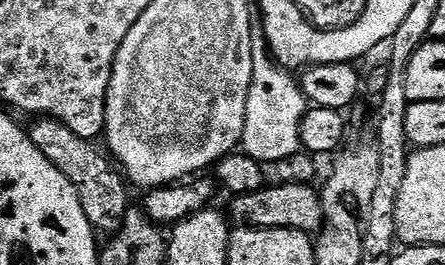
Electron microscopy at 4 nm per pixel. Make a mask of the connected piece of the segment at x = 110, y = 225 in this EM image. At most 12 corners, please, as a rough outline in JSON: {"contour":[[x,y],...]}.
{"contour":[[39,117],[32,143],[73,183],[91,228],[122,229],[124,174],[65,123]]}

